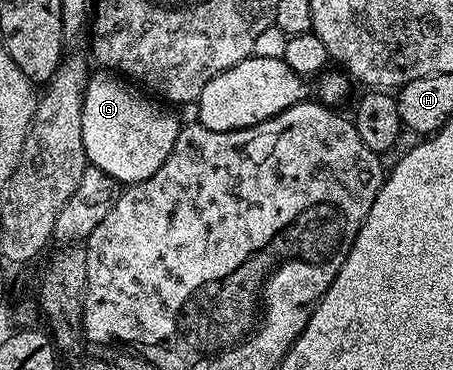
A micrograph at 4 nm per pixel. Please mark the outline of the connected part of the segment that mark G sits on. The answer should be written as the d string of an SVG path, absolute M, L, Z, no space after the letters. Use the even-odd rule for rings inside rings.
M104 68L95 71L87 79L82 106L82 141L85 144L87 161L92 167L104 170L120 184L130 186L144 181L160 169L162 162L172 152L181 122L165 108L166 105L139 91L124 77Z

